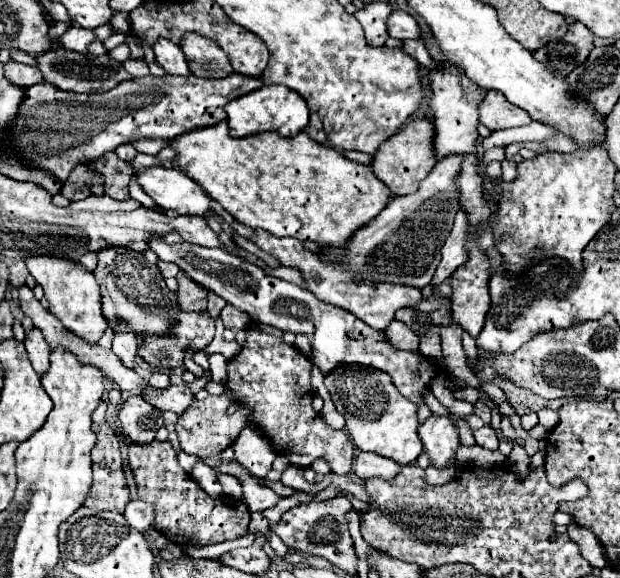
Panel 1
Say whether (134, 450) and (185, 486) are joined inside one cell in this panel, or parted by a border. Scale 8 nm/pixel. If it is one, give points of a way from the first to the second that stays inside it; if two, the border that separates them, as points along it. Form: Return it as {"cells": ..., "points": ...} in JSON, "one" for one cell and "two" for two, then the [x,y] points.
{"cells":"one","points":[[156,468],[173,468],[180,476],[180,484]]}

